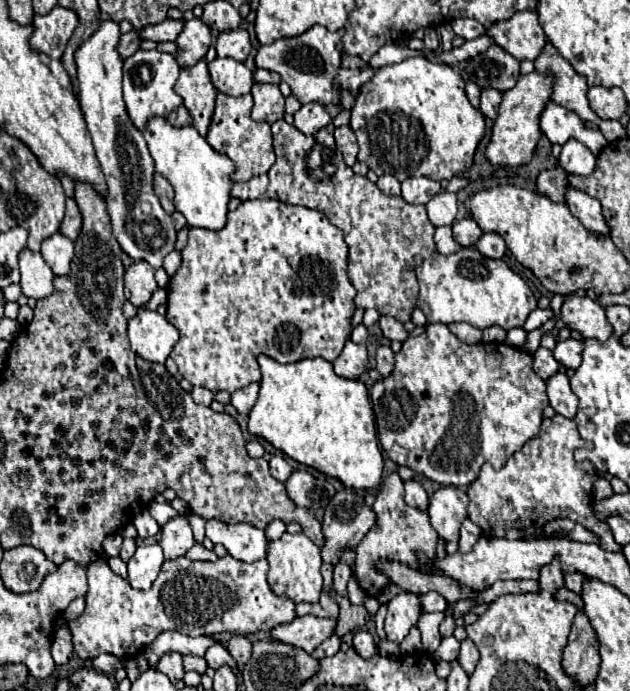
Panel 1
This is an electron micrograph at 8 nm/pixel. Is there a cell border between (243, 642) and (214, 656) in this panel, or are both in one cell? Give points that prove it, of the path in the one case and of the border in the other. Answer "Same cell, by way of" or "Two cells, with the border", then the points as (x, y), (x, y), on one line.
Two cells, with the border (223, 641), (225, 647), (227, 648), (227, 651), (229, 651), (231, 657), (234, 659), (234, 662), (237, 664), (239, 671)

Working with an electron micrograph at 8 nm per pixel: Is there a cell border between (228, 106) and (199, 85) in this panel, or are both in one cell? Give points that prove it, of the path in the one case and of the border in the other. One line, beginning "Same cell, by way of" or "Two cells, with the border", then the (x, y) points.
Two cells, with the border (205, 137), (207, 136), (209, 125), (212, 121), (212, 116), (216, 105), (216, 96), (218, 95), (218, 92)

